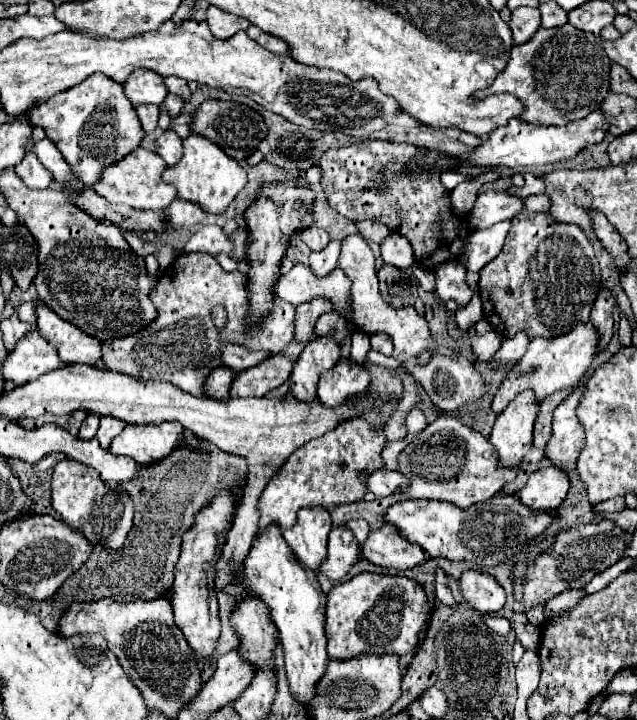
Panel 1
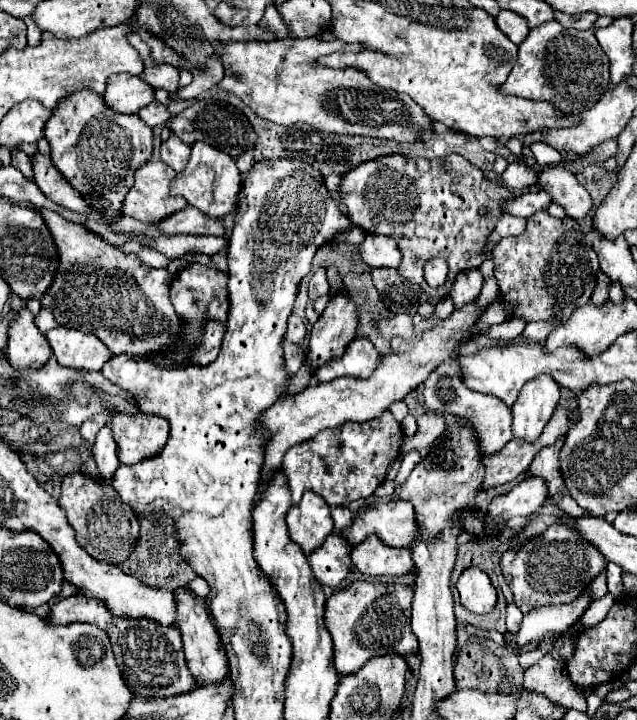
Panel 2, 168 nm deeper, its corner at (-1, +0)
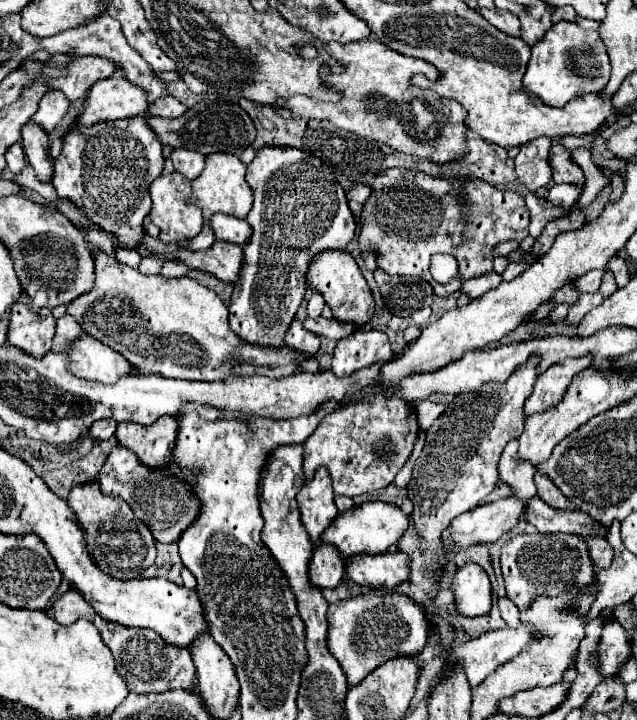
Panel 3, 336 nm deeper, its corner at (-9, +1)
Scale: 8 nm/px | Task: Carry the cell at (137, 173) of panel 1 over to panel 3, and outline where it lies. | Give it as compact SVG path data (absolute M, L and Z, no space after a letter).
M173 171L157 177L149 187L149 195L153 201L149 217L151 217L151 223L155 223L161 229L161 241L171 243L171 241L195 237L203 229L203 213L195 203L189 201L191 181L185 179L185 175Z

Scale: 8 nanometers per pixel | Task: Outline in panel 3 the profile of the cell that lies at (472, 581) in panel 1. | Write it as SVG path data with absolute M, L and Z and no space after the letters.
M475 563L463 565L453 581L451 589L455 593L455 603L457 611L467 617L479 617L487 615L493 605L493 591L491 591L491 581L489 575L485 573L483 567Z

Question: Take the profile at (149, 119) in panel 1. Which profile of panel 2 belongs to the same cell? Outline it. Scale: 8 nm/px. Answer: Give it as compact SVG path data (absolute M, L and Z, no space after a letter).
M153 100L153 102L147 104L147 106L143 106L143 108L139 110L139 116L141 116L141 120L147 122L149 128L161 126L161 124L165 124L165 122L171 118L169 110L167 110L161 102L157 102L157 100Z

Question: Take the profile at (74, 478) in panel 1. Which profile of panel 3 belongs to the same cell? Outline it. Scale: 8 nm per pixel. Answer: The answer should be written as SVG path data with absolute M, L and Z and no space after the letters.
M91 481L91 483L75 485L71 489L69 497L67 497L67 503L75 511L79 523L85 527L85 531L87 531L87 549L89 549L95 565L103 573L109 573L109 575L113 575L117 579L133 579L133 577L139 577L145 567L153 565L153 561L155 561L155 539L153 539L151 531L147 529L147 525L141 523L133 515L133 509L129 507L129 503L125 503L125 499L117 499L115 495L101 493L99 483L97 481Z

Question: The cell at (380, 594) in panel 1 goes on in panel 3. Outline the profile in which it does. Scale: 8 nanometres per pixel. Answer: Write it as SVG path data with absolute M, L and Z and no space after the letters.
M403 593L379 595L357 595L329 605L329 651L335 655L345 671L349 687L361 683L377 665L407 655L415 657L427 643L429 621L425 611L415 599Z

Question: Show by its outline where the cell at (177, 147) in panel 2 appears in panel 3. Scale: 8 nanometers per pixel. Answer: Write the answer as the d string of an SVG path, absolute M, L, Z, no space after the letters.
M173 149L171 161L175 165L175 171L183 173L187 179L193 181L203 171L205 155L201 155L199 151L189 151L189 149Z

